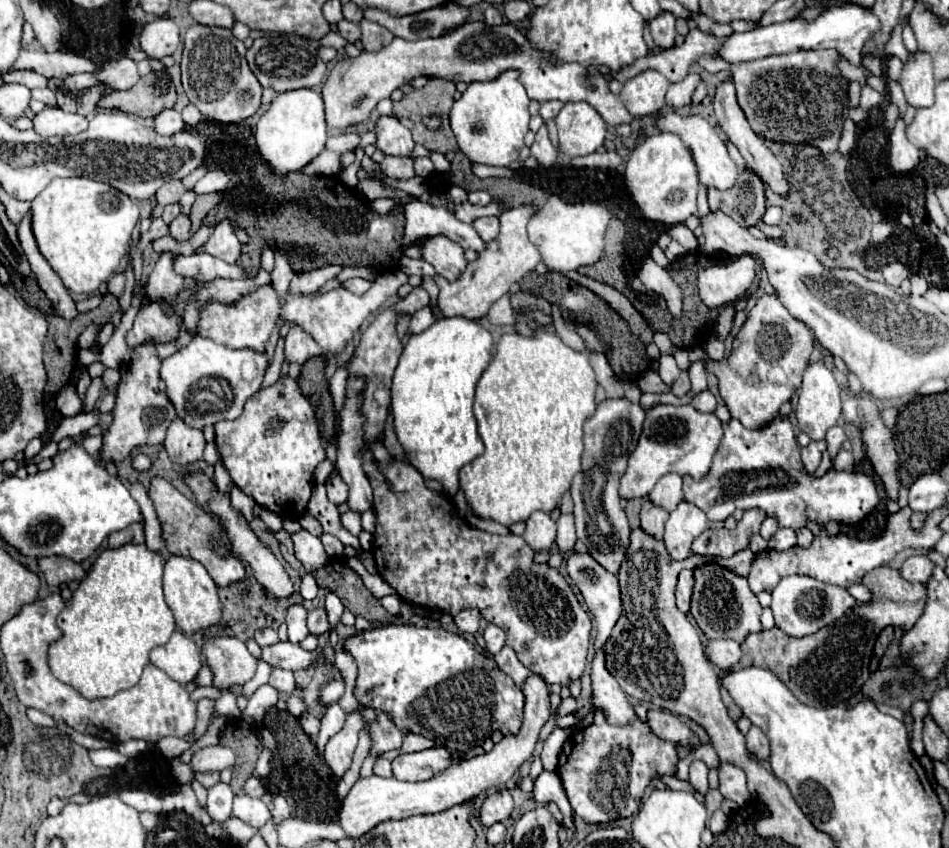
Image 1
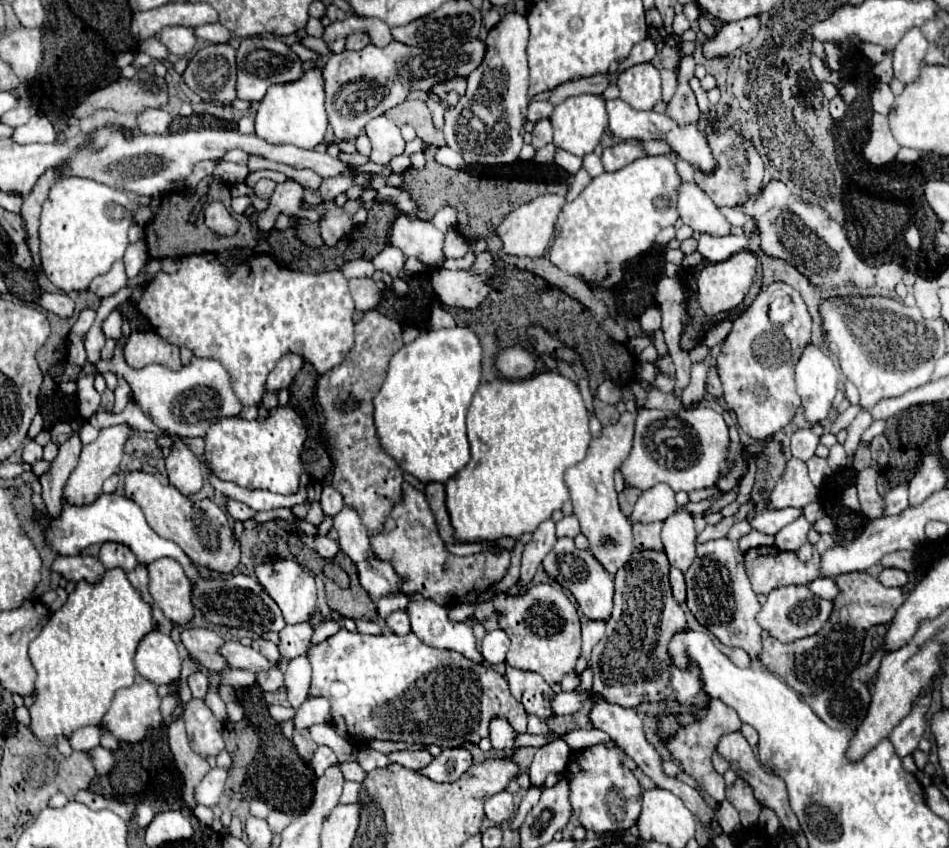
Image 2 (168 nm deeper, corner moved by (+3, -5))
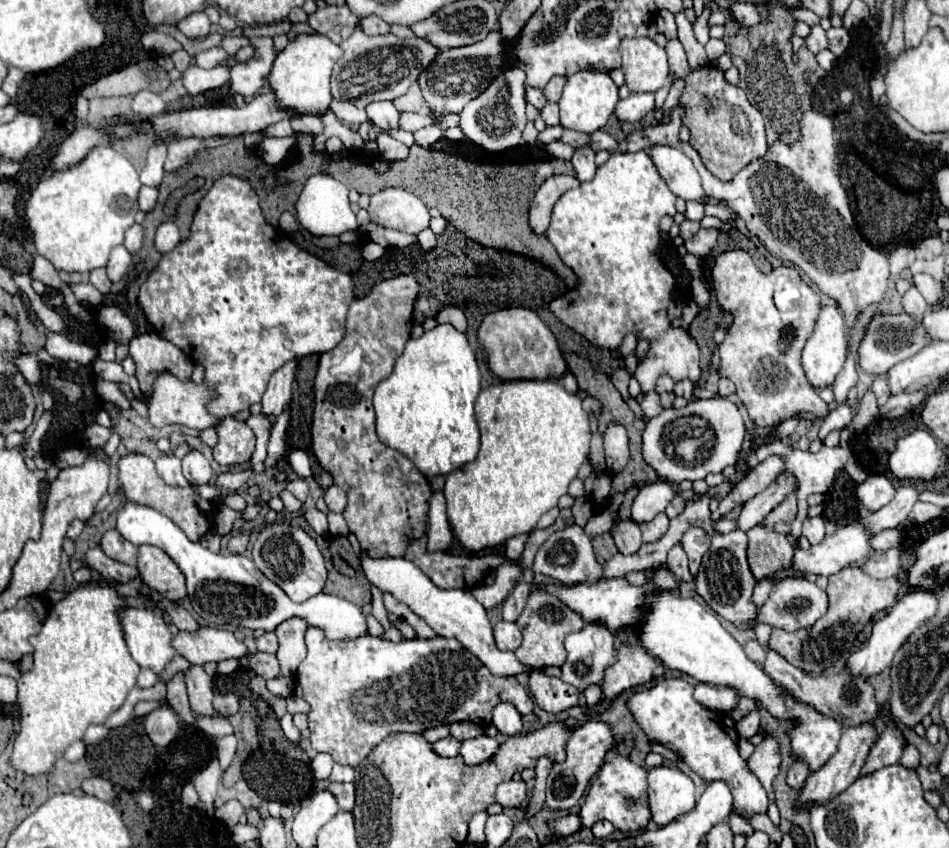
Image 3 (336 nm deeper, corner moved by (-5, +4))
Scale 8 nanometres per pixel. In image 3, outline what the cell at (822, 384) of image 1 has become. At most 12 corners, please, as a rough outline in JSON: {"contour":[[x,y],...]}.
{"contour":[[822,307],[802,351],[812,387],[830,387],[848,349],[844,317]]}

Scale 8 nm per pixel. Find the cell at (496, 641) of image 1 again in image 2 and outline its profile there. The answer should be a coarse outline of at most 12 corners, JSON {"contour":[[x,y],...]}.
{"contour":[[504,630],[488,632],[480,652],[488,664],[504,662],[510,638]]}

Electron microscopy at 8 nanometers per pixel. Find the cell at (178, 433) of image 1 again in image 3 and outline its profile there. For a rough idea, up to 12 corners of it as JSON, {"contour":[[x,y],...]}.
{"contour":[[200,451],[182,459],[184,477],[190,485],[212,479],[210,461]]}

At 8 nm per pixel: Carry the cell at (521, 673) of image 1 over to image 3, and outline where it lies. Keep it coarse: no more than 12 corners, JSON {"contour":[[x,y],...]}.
{"contour":[[532,671],[528,689],[536,705],[560,713],[578,705],[574,685]]}

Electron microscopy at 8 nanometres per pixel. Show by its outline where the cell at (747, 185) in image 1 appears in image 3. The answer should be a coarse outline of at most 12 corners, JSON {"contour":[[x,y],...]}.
{"contour":[[712,65],[686,75],[690,145],[720,181],[768,151],[762,113]]}

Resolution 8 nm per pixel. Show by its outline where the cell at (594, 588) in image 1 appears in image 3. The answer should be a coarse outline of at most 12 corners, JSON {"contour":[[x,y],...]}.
{"contour":[[578,525],[554,531],[532,569],[566,585],[604,569]]}

